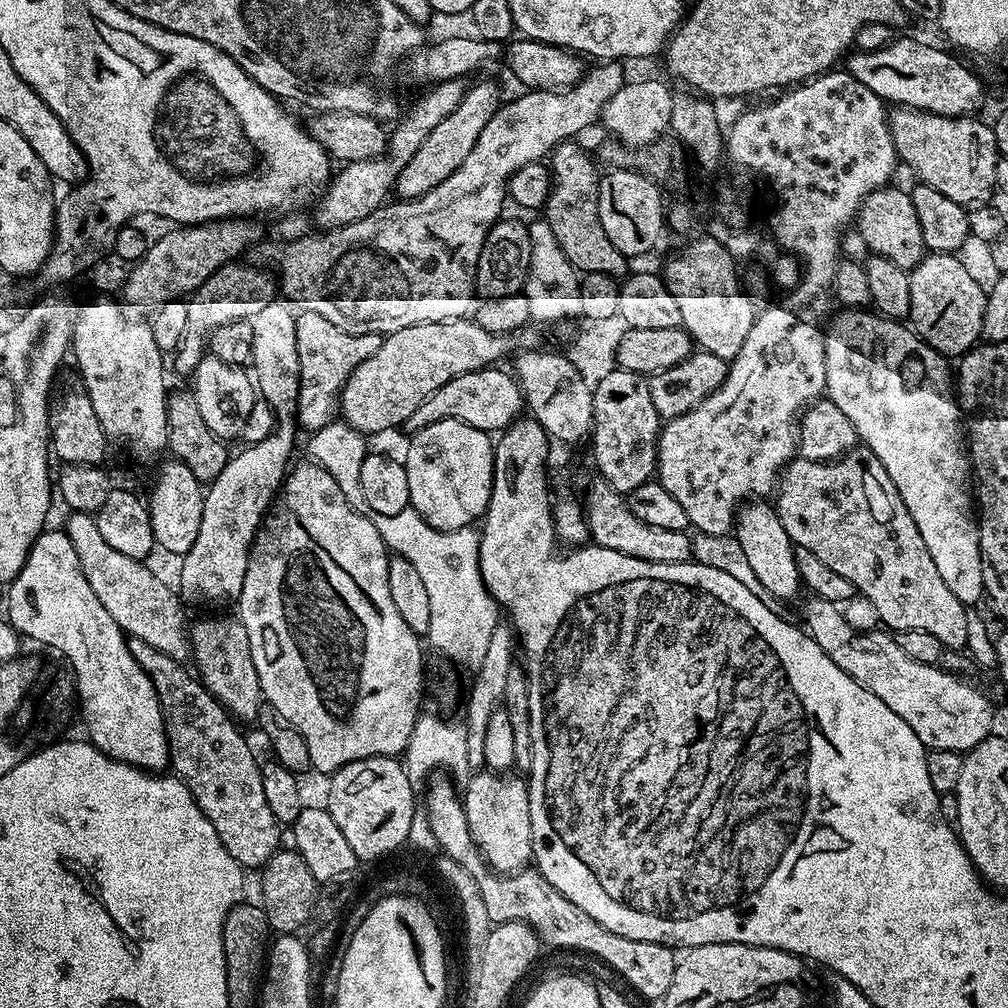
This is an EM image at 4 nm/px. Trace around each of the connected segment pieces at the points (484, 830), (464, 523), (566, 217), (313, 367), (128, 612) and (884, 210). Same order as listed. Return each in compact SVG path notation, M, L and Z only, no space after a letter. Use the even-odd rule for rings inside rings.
M480 770L468 784L468 789L463 789L464 813L470 826L470 834L476 847L480 849L485 864L494 872L501 874L515 874L529 867L528 859L532 856L532 819L530 818L530 798L528 797L528 785L519 775L497 774L487 770Z
M443 420L426 426L409 440L412 441L408 444L408 453L402 456L410 488L409 505L438 530L458 530L475 525L487 512L492 497L493 437L469 424Z
M565 142L555 148L550 156L552 193L548 195L542 216L547 220L550 230L554 230L554 238L558 238L562 254L566 254L577 273L610 274L624 278L629 275L630 260L622 254L622 250L618 250L618 246L614 246L614 242L610 242L610 238L606 238L606 230L602 230L602 222L598 218L601 173L596 172L597 161L593 160L576 142Z
M301 311L296 317L298 350L300 351L300 393L296 407L296 419L305 433L311 434L337 419L340 410L340 392L346 386L350 374L370 354L382 346L384 336L378 334L346 334L338 330L334 322L322 318L322 314Z
M69 511L68 521L62 524L70 542L74 542L74 550L78 553L78 562L82 566L82 574L86 574L86 582L90 582L90 590L98 594L98 602L106 606L110 618L118 622L118 626L128 636L142 638L142 642L150 642L154 650L162 650L170 654L170 658L184 662L190 656L190 632L184 628L184 612L182 601L164 580L159 580L147 567L143 560L135 560L126 554L118 554L102 539L98 531L95 515L86 512Z
M885 186L874 190L867 200L860 204L854 221L854 228L865 238L869 253L882 258L890 258L894 266L905 270L917 268L926 255L922 225L918 222L918 214L914 210L914 202L907 191Z

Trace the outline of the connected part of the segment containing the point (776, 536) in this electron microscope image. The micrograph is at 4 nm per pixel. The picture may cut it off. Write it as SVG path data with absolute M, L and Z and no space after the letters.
M752 502L741 507L736 514L734 535L738 546L746 554L758 582L770 590L770 594L781 602L787 602L802 592L798 566L794 562L794 545L778 518L775 507L768 502Z

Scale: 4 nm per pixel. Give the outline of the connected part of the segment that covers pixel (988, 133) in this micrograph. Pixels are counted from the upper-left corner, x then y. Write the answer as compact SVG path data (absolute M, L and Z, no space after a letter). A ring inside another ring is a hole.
M893 107L888 113L890 134L894 138L896 154L901 165L904 164L917 177L921 184L929 184L934 190L946 194L946 198L954 198L954 202L965 206L979 206L991 201L994 196L996 183L994 182L994 166L1002 159L996 148L996 139L992 124L976 120L971 116L939 116L923 112L917 108Z

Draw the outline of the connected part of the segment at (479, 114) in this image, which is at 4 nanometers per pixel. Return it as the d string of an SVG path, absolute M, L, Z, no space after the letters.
M480 80L473 88L471 85L465 91L462 102L453 112L446 114L446 118L442 118L442 122L438 122L434 130L430 130L426 142L418 146L414 158L410 158L406 166L402 166L402 174L398 174L396 179L395 195L401 200L416 200L419 196L424 196L430 190L434 190L434 186L446 182L446 178L450 178L450 174L454 174L454 170L458 170L458 166L466 162L466 154L474 150L478 142L478 134L482 134L486 122L494 118L501 103L500 88L494 81Z

